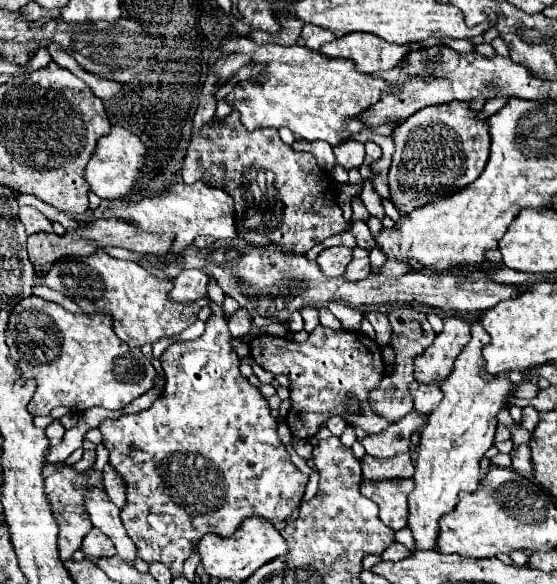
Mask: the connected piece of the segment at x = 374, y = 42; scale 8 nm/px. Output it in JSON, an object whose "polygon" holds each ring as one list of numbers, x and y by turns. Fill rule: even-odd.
{"polygon":[[351,32,349,36,341,36,329,44,323,44,319,48,319,54,329,58,353,60,357,64,357,70,373,74,379,70,401,66,403,60,417,50,423,50,419,42,389,44,379,36,371,36,367,32]]}

